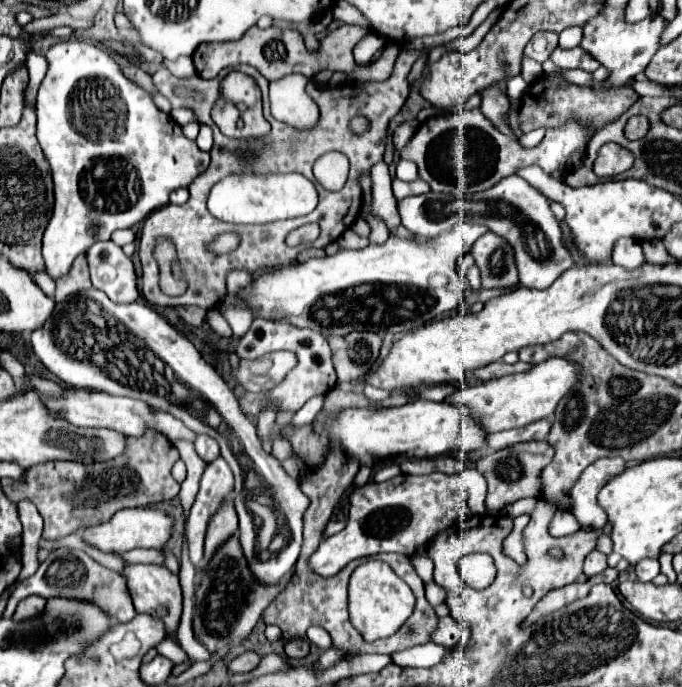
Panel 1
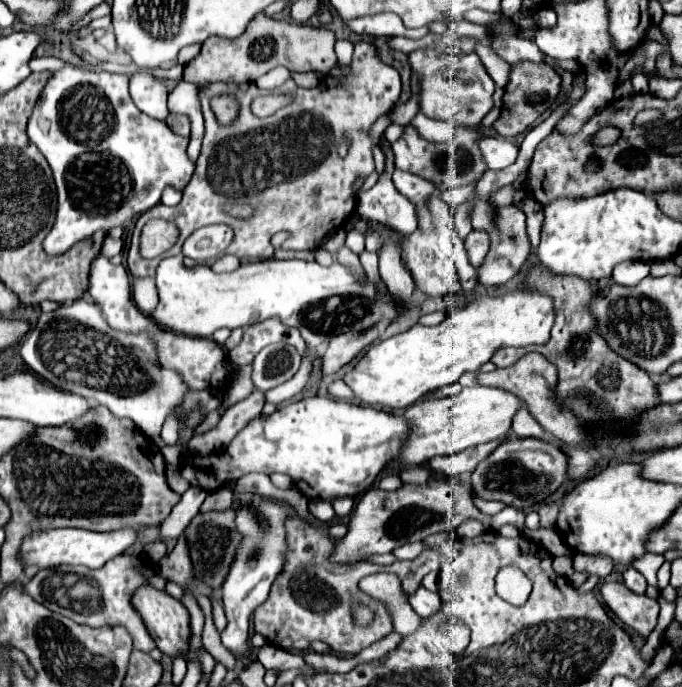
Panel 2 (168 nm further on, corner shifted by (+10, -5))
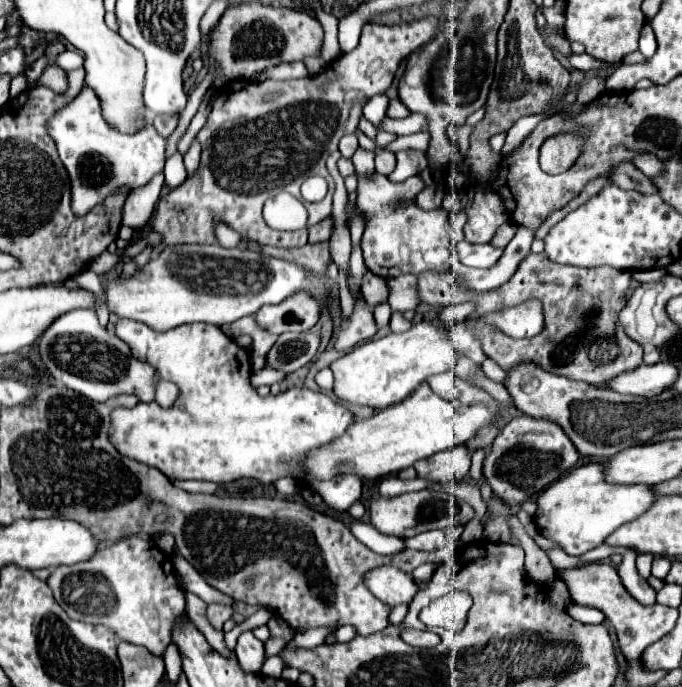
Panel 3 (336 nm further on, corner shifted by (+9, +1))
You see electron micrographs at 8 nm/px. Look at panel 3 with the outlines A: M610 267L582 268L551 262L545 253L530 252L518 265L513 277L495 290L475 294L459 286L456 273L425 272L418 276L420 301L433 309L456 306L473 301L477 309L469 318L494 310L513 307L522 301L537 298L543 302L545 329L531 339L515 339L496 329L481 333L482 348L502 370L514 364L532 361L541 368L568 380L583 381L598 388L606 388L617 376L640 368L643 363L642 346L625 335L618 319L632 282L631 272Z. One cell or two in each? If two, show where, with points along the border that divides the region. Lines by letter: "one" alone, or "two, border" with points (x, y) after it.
A: one

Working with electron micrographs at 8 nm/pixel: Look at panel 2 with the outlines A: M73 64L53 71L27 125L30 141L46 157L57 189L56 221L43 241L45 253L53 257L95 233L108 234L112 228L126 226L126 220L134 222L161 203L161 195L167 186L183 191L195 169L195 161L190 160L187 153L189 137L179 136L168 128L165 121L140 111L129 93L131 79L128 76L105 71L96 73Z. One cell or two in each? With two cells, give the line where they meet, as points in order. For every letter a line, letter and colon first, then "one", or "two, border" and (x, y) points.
A: one

